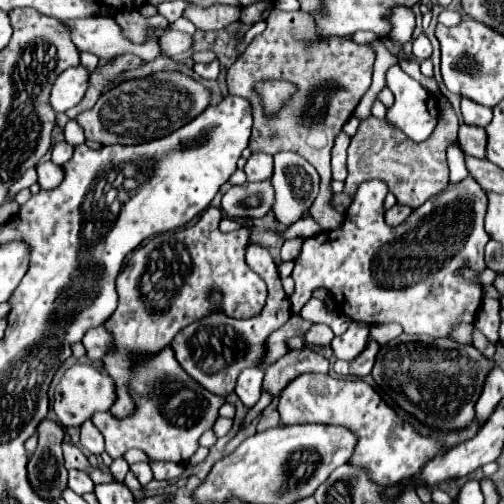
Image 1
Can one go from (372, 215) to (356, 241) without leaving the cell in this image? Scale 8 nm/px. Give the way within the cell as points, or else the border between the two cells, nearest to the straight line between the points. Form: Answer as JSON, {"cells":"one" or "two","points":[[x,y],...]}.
{"cells":"one","points":[[367,225],[357,242]]}

